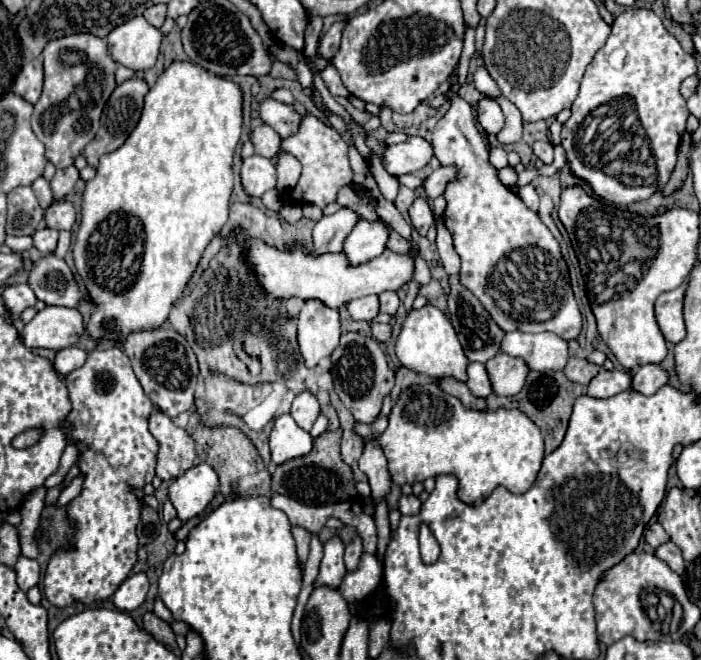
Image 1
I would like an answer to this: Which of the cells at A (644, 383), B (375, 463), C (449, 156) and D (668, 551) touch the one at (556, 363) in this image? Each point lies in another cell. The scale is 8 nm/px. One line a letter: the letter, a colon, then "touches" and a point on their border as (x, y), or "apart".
A: apart
B: apart
C: touches (539, 332)
D: apart

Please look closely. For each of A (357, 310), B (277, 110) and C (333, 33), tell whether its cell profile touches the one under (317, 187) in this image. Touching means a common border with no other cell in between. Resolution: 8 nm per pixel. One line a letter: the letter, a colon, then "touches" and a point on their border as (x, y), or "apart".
A: apart
B: touches (297, 127)
C: apart

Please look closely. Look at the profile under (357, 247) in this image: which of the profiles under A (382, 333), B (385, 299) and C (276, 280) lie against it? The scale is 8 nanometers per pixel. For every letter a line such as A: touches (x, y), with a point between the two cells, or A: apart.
A: apart
B: apart
C: touches (360, 264)

